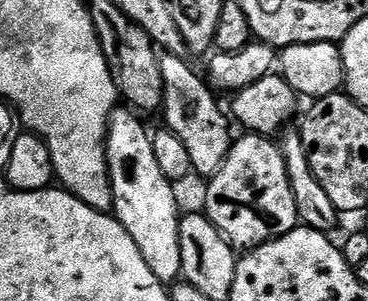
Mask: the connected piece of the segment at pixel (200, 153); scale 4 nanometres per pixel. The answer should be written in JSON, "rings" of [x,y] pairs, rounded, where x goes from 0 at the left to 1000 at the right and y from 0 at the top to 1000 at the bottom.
{"rings":[[[448,183],[438,189],[438,246],[443,249],[443,276],[448,279],[448,296],[443,306],[443,379],[448,375],[448,402],[454,412],[459,412],[462,435],[470,439],[486,465],[492,465],[492,482],[497,492],[503,492],[503,508],[508,518],[514,518],[514,535],[519,545],[524,545],[527,568],[535,571],[538,581],[549,588],[549,595],[565,595],[579,588],[595,568],[595,555],[606,555],[606,542],[617,528],[617,515],[622,512],[622,492],[630,488],[639,455],[636,445],[622,445],[625,392],[617,385],[617,375],[617,392],[611,392],[609,369],[601,365],[595,352],[590,352],[590,336],[584,326],[579,326],[576,302],[568,299],[563,286],[557,286],[554,262],[546,259],[543,249],[535,246],[533,236],[524,233],[522,223],[500,203],[503,196],[505,193],[492,183]]]}

